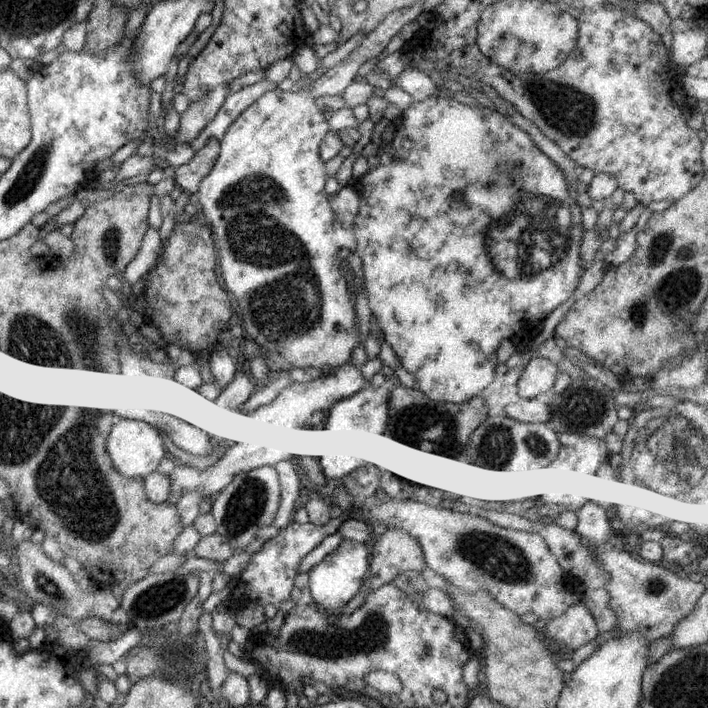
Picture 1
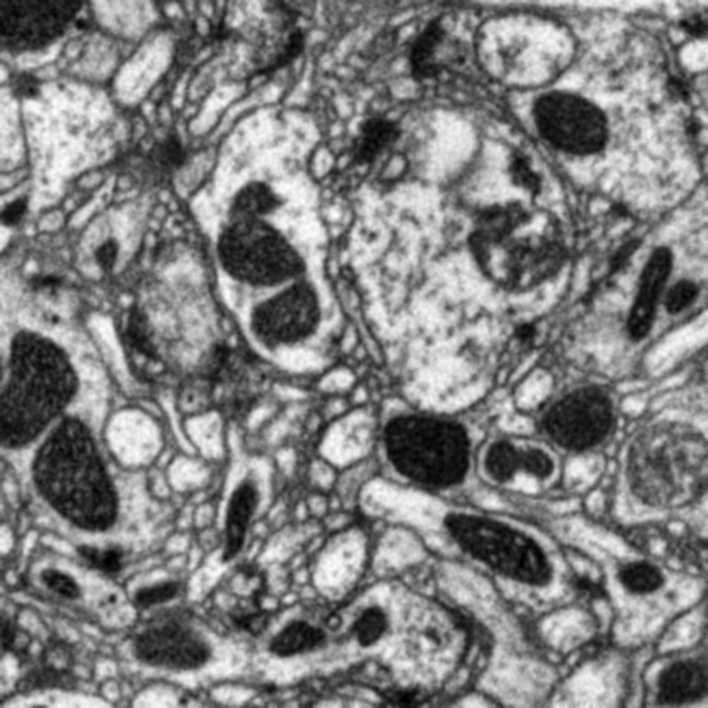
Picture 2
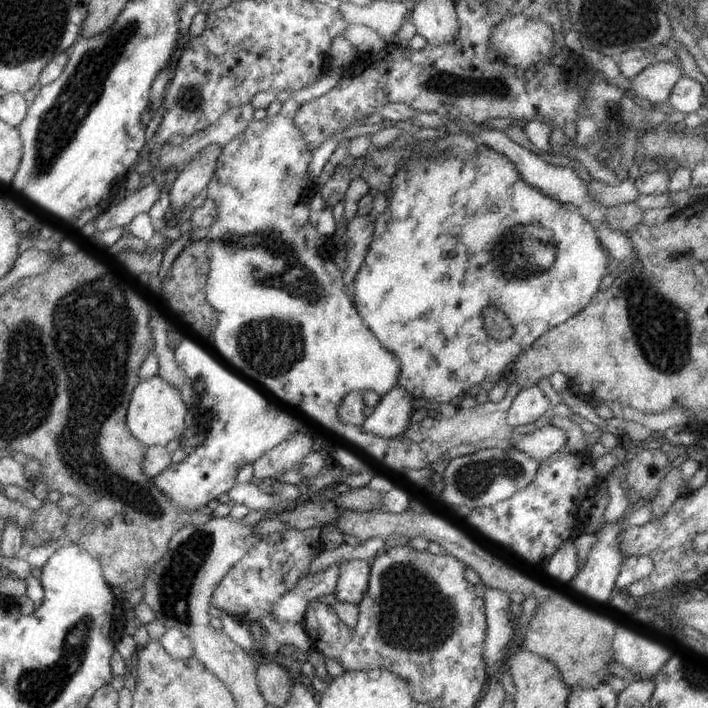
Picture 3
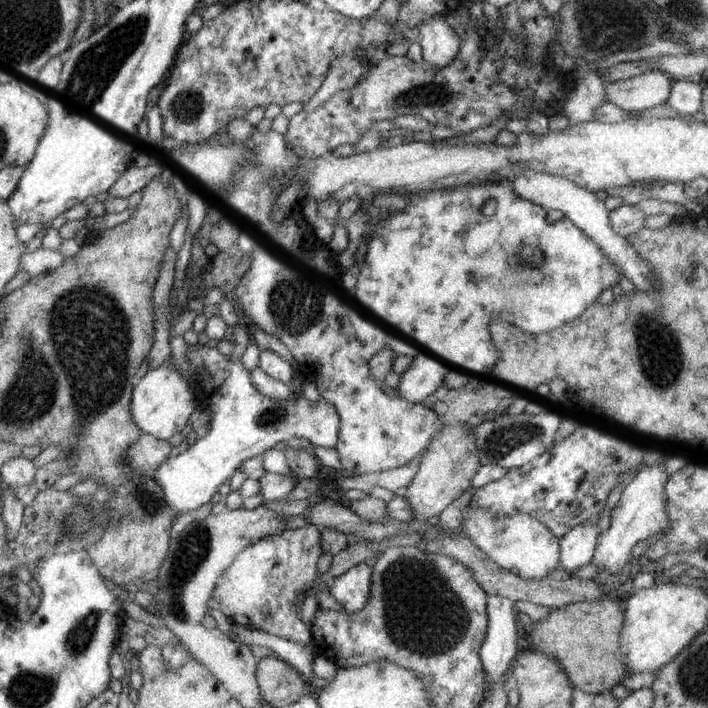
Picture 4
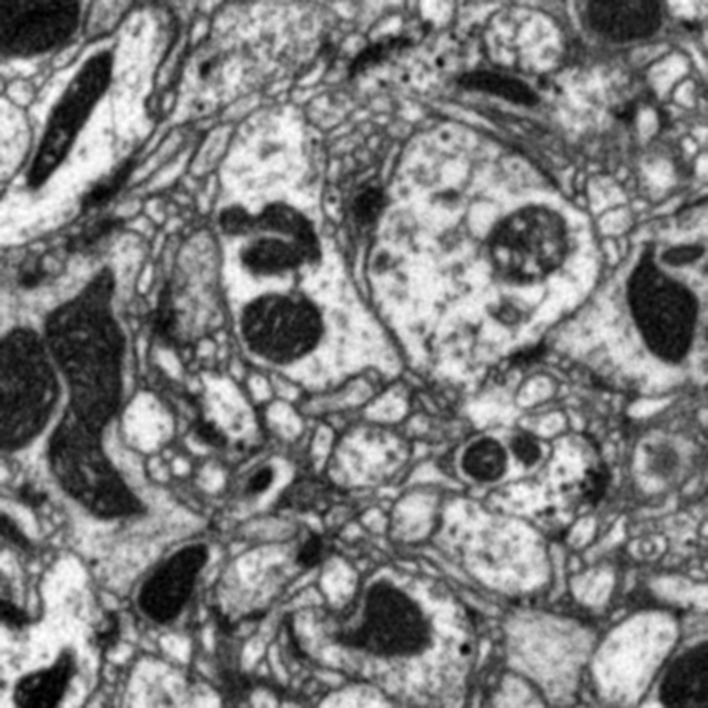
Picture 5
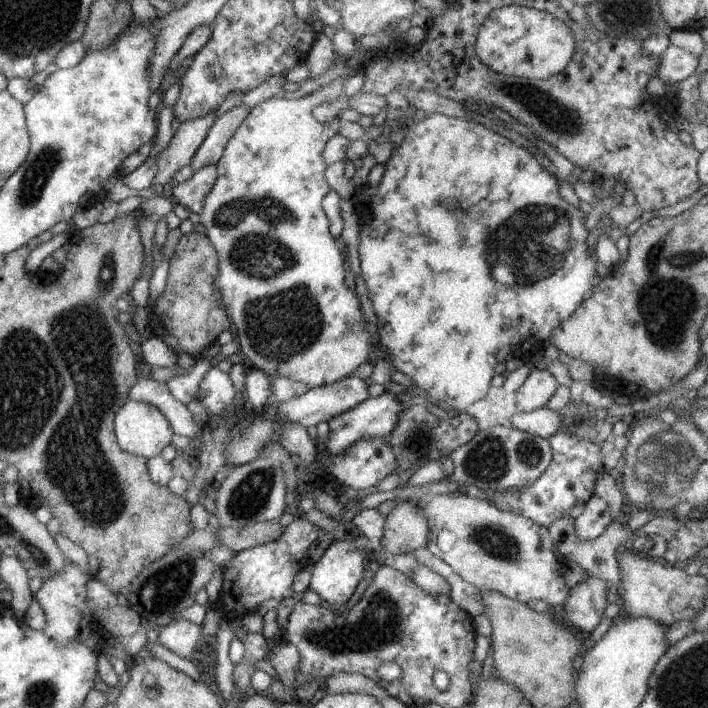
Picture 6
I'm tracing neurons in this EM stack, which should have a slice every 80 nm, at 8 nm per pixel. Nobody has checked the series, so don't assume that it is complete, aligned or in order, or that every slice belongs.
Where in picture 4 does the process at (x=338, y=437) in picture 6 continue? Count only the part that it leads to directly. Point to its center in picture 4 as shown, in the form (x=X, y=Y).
(x=430, y=371)

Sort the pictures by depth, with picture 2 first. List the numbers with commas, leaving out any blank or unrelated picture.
2, 1, 6, 5, 3, 4

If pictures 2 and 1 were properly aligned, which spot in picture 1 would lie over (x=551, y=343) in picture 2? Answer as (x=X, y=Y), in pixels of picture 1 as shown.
(x=553, y=333)

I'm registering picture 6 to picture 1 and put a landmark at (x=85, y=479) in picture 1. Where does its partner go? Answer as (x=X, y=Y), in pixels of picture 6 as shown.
(x=88, y=464)

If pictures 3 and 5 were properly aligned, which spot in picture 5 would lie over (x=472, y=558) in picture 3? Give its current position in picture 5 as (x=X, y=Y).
(x=459, y=577)

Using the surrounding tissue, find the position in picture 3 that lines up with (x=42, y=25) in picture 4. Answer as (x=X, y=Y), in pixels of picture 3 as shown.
(x=42, y=22)

